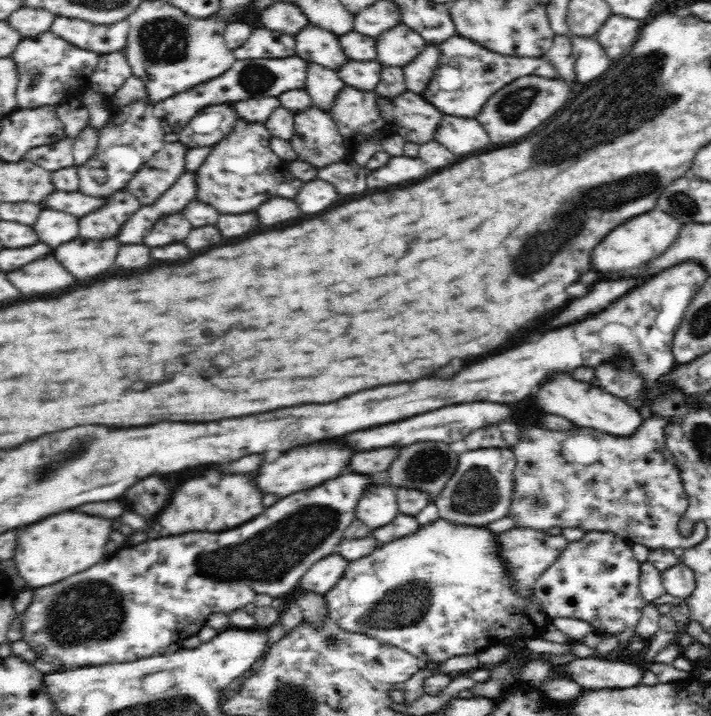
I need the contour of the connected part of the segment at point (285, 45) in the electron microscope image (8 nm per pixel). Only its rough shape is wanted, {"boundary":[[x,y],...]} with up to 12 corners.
{"boundary":[[255,26],[237,60],[294,56],[295,38]]}

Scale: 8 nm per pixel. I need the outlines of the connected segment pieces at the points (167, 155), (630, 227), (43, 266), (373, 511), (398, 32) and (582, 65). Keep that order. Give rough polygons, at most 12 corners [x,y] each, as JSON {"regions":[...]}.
{"regions":[[[167,142],[128,182],[142,204],[152,204],[184,172],[190,149]],[[677,217],[630,218],[592,250],[598,272],[638,268],[676,240]],[[54,256],[38,258],[6,278],[32,296],[76,284]],[[370,486],[356,516],[372,530],[398,516],[396,494]],[[400,24],[376,38],[378,62],[404,67],[426,42]],[[570,35],[578,82],[590,82],[610,68],[594,38]]]}

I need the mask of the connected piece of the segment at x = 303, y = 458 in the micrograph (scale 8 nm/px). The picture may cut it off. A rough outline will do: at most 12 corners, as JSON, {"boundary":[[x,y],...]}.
{"boundary":[[340,442],[288,450],[258,470],[264,494],[340,476],[356,452]]}

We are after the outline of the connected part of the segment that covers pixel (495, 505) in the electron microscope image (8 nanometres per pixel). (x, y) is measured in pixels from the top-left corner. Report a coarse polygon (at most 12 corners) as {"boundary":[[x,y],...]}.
{"boundary":[[462,454],[435,498],[439,518],[482,527],[508,516],[516,455]]}

